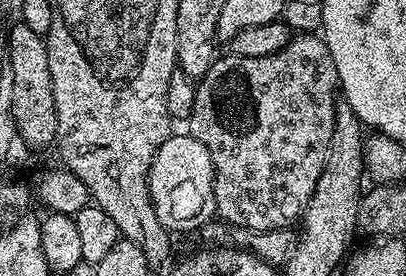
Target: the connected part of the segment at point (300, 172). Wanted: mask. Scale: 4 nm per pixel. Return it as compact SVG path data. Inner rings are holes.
M283 20L238 31L230 48L240 57L217 56L210 71L199 78L194 111L186 121L187 132L210 151L216 172L214 199L221 218L224 216L240 231L288 229L303 218L332 146L338 100L334 59L323 36L316 33L294 36Z

